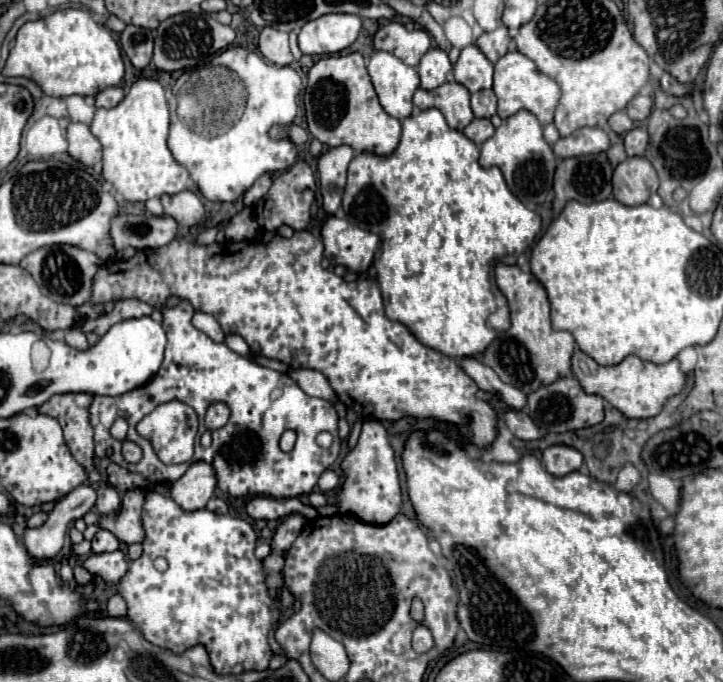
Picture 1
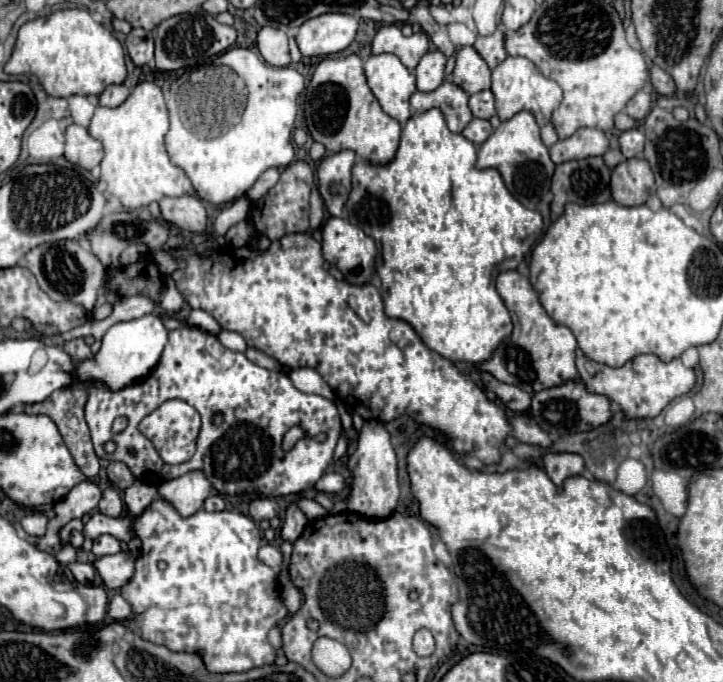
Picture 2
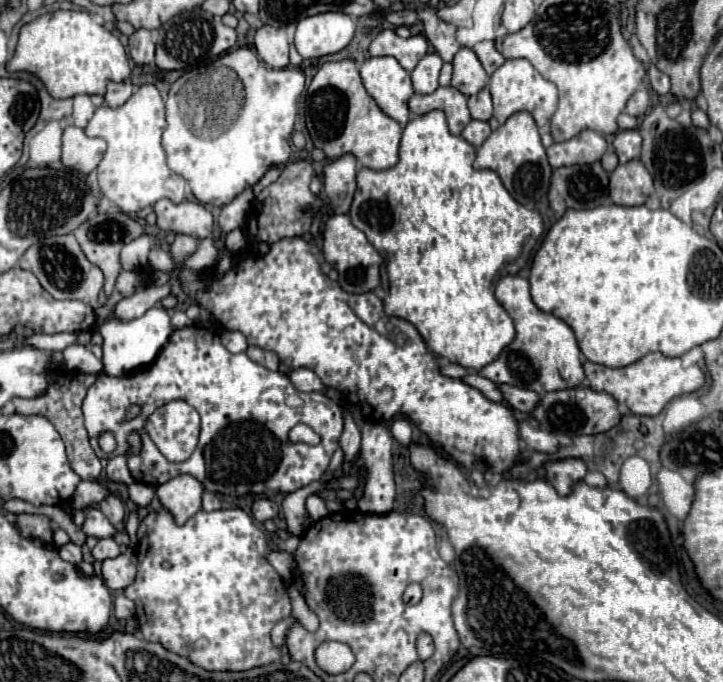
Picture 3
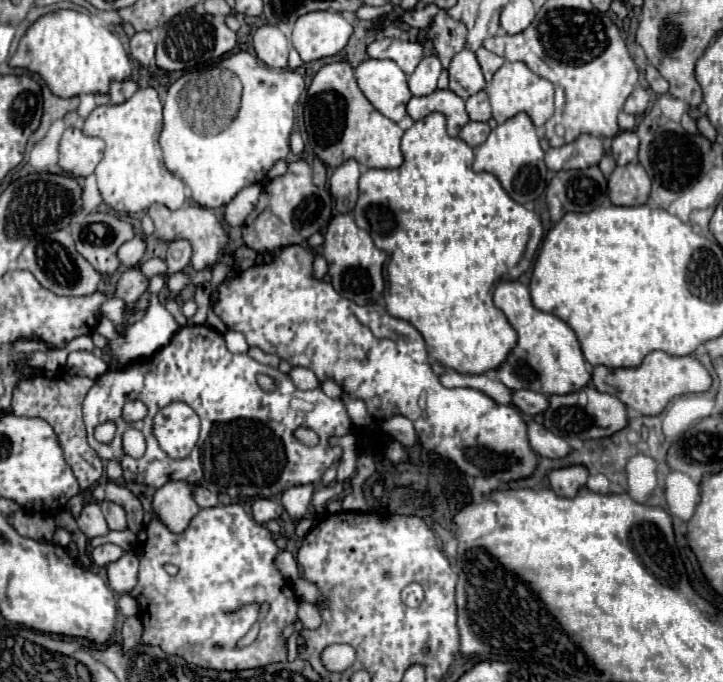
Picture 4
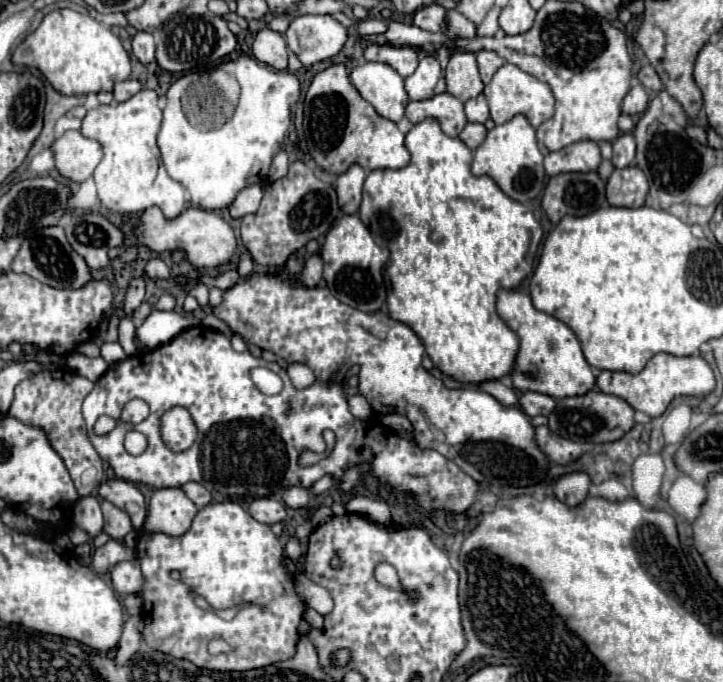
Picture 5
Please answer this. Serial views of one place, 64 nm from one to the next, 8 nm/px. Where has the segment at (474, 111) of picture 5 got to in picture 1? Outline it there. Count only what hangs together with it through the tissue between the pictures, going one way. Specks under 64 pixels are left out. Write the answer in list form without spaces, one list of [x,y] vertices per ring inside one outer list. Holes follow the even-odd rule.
[[[492,90],[472,94],[472,112],[476,118],[492,118],[496,114],[496,96]]]

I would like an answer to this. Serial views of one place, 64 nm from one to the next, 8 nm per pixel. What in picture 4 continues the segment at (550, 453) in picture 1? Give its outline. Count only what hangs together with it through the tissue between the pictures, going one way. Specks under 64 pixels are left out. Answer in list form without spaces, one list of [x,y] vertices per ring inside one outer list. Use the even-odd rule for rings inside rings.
[[[570,466],[550,472],[550,486],[562,498],[574,498],[580,488],[586,486],[588,470],[584,466]]]

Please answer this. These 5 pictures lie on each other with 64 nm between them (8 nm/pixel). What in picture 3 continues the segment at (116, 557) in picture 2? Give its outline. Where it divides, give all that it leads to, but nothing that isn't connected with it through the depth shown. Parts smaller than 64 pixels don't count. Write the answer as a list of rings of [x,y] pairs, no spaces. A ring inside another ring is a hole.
[[[124,550],[120,556],[102,562],[102,578],[110,590],[124,590],[134,582],[138,560],[134,550]]]

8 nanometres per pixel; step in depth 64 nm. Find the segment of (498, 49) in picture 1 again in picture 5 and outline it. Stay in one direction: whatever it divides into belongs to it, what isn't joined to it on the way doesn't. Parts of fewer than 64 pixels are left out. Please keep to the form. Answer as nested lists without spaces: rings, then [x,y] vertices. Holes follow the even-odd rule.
[[[476,52],[476,58],[478,58],[478,70],[480,70],[480,76],[482,76],[482,82],[488,84],[494,76],[494,72],[504,64],[504,60],[496,54],[496,52]]]

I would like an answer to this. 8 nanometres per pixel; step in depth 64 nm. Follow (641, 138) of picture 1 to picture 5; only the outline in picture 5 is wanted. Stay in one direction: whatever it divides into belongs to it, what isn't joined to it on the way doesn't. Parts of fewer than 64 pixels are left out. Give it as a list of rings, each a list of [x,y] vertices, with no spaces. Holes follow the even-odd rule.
[[[622,134],[612,142],[614,148],[614,156],[612,156],[612,164],[614,168],[626,168],[632,164],[634,154],[636,154],[636,142],[632,134]]]

